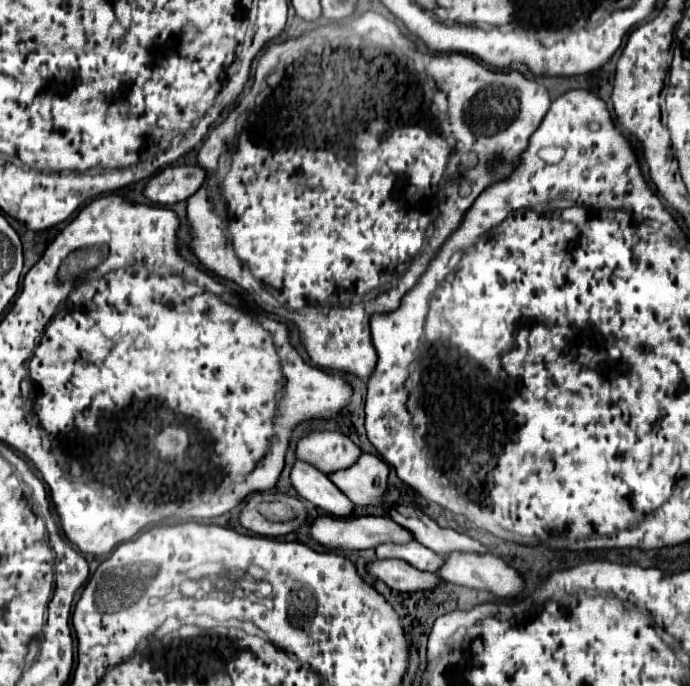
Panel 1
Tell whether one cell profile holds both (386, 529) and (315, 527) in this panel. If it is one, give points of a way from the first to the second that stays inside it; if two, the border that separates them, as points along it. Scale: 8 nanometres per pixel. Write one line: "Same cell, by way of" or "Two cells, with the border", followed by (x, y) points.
Same cell, by way of (351, 525)

